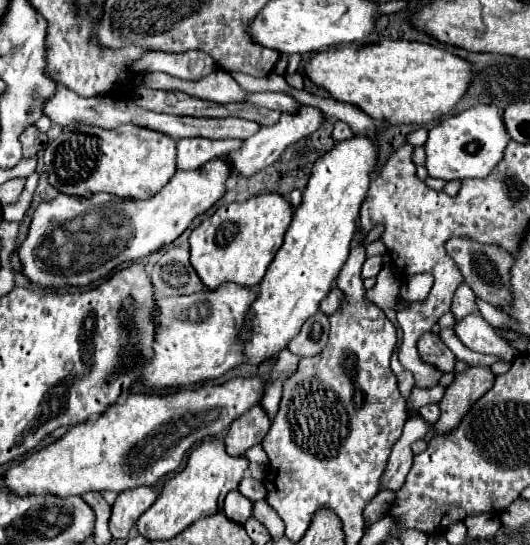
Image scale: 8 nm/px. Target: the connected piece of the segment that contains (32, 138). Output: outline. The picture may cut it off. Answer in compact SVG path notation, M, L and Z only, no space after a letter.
M27 127L27 129L19 135L19 141L21 141L21 145L23 145L23 157L35 157L35 155L45 147L47 141L41 141L39 137L41 137L41 133L39 133L35 127Z

